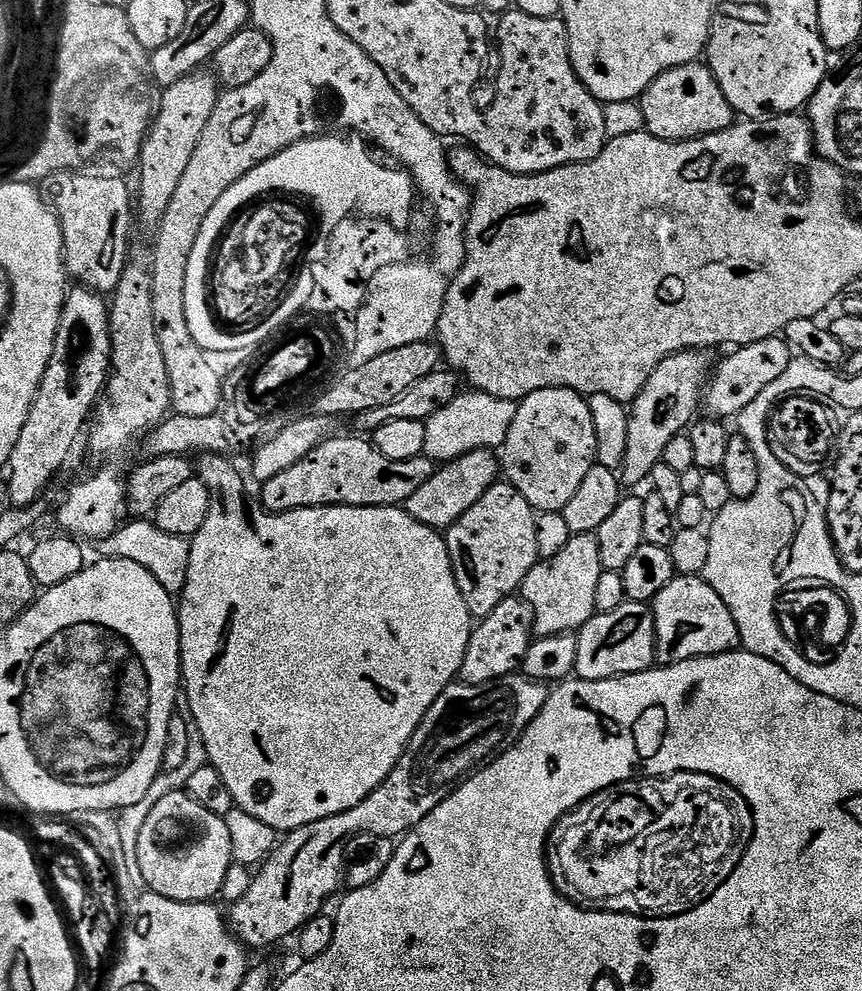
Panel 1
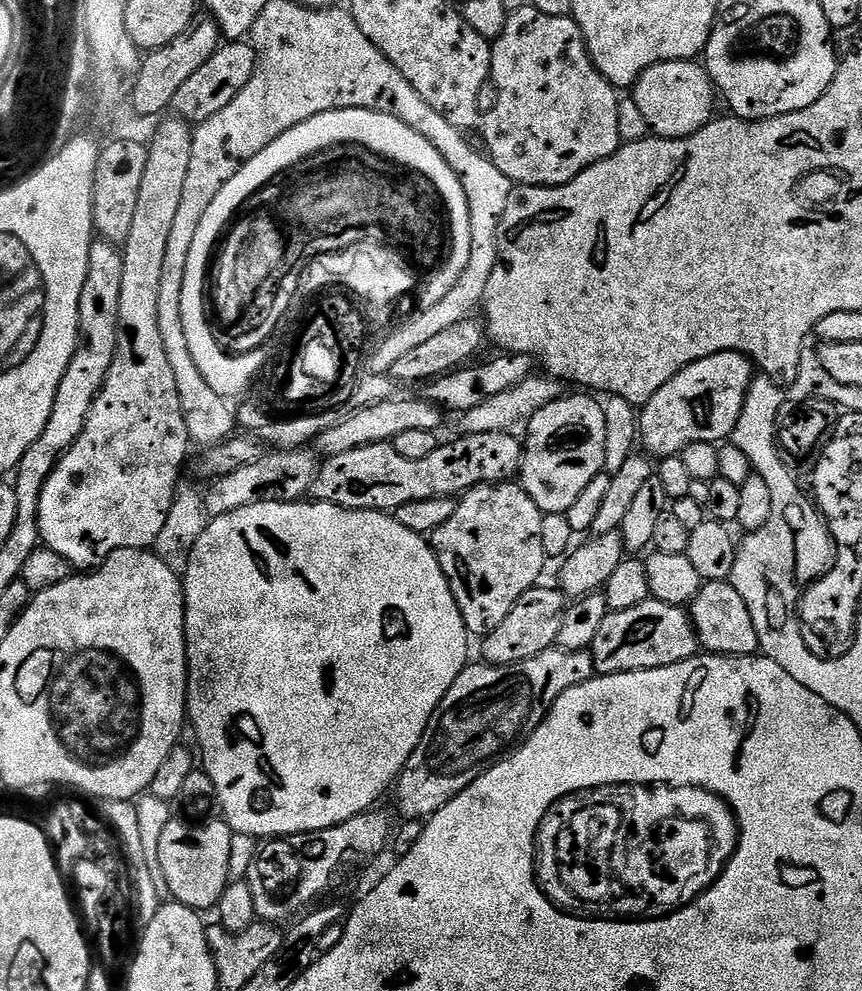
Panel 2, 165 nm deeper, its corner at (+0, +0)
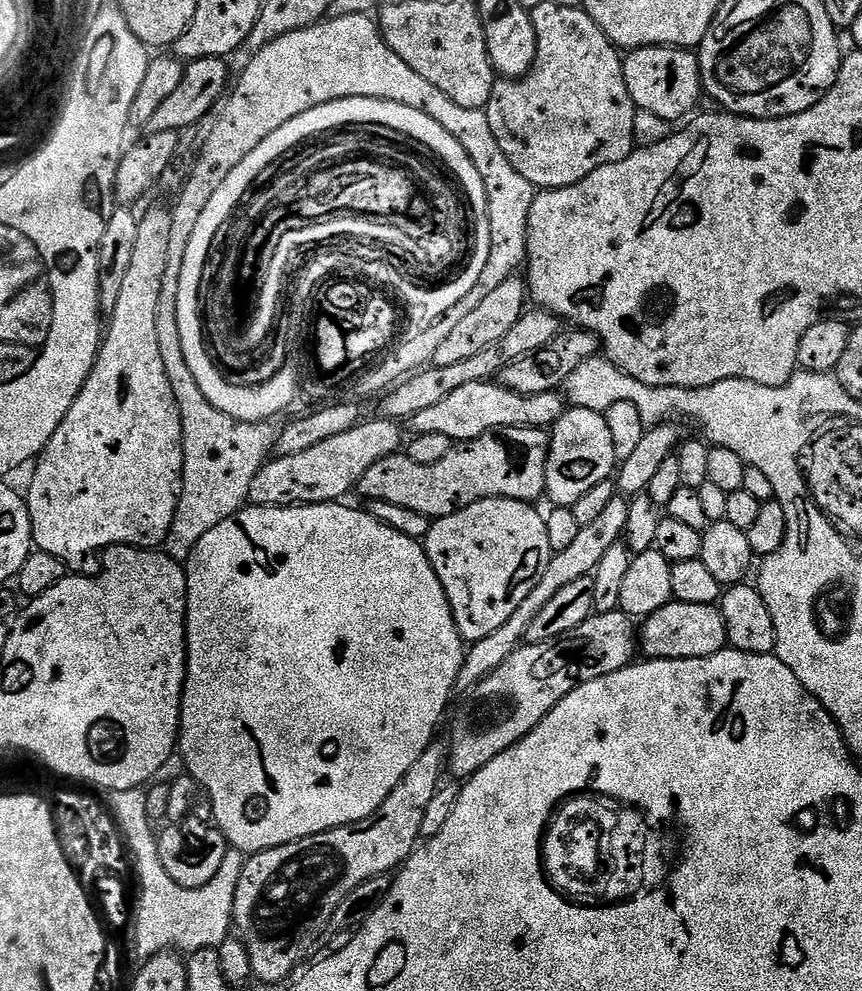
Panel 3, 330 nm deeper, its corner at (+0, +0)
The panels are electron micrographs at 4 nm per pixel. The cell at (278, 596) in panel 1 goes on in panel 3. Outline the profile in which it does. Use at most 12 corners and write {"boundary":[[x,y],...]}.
{"boundary":[[245,506],[178,751],[245,854],[370,818],[465,641],[421,541]]}

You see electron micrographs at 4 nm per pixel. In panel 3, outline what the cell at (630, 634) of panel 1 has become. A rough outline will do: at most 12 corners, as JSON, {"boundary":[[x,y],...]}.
{"boundary":[[673,600],[639,625],[654,660],[706,658],[729,647],[716,604]]}

